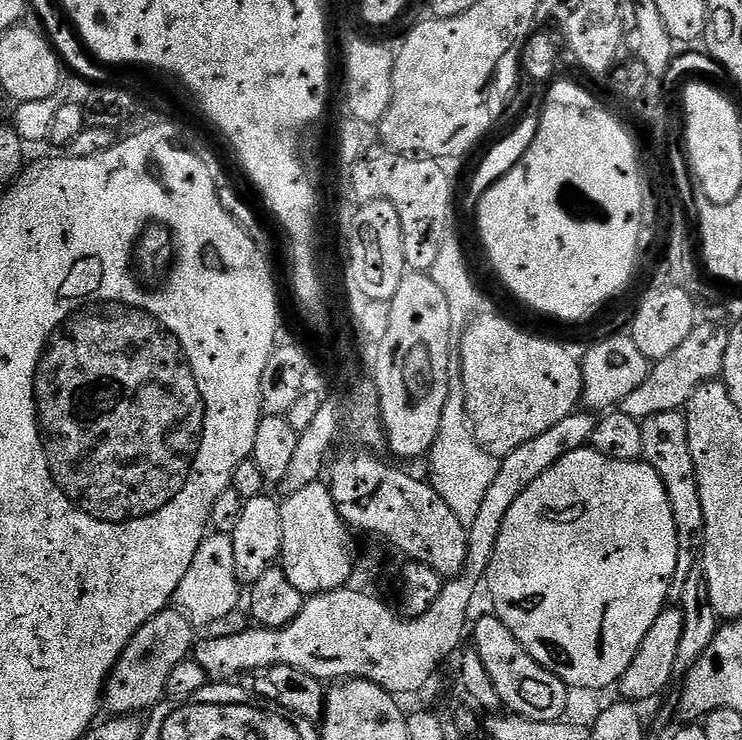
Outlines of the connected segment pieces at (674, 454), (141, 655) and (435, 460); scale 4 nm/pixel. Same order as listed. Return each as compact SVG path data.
M683 411L654 414L640 421L640 429L644 447L643 463L649 464L658 474L658 478L662 478L662 486L666 490L670 510L674 514L674 526L678 538L678 565L695 565L701 559L704 547L706 514L702 514L702 498L698 494L694 458L690 458L688 417Z
M175 606L163 608L150 622L146 622L130 638L122 650L118 662L104 683L102 704L109 708L113 717L131 717L133 714L147 713L165 699L170 682L170 673L178 662L189 659L197 643L197 629L191 620Z
M449 391L446 406L442 406L442 422L438 426L438 434L426 457L426 463L432 488L440 495L442 502L446 502L450 510L454 510L454 518L458 518L458 522L466 526L472 524L486 499L486 490L490 490L490 485L498 474L500 460L478 446L476 436L472 433L472 424L468 420L463 391Z

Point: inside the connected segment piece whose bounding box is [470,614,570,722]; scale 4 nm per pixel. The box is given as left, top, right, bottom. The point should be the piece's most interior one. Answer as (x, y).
(525, 687)

